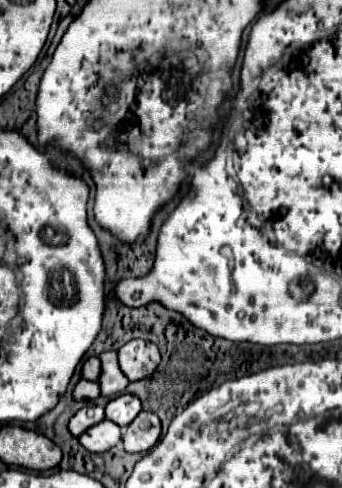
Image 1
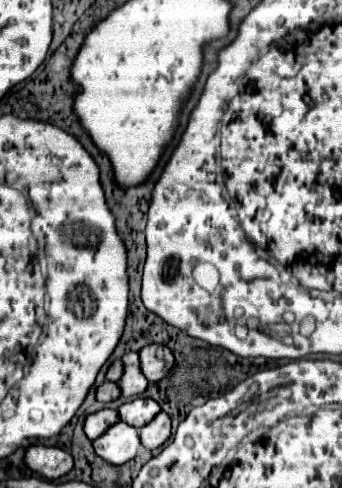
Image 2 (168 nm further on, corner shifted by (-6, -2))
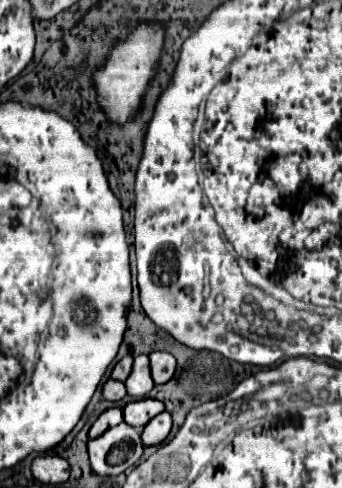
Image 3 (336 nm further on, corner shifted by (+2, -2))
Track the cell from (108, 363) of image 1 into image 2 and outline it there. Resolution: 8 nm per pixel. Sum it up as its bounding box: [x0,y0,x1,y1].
[118,353,148,397]

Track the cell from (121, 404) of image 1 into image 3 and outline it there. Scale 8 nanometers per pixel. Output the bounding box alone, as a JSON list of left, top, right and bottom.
[122,399,166,427]

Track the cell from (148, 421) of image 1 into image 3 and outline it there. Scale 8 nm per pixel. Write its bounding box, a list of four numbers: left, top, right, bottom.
[142,411,172,445]

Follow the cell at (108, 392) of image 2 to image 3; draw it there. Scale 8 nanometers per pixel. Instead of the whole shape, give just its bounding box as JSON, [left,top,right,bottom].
[102,379,126,401]

